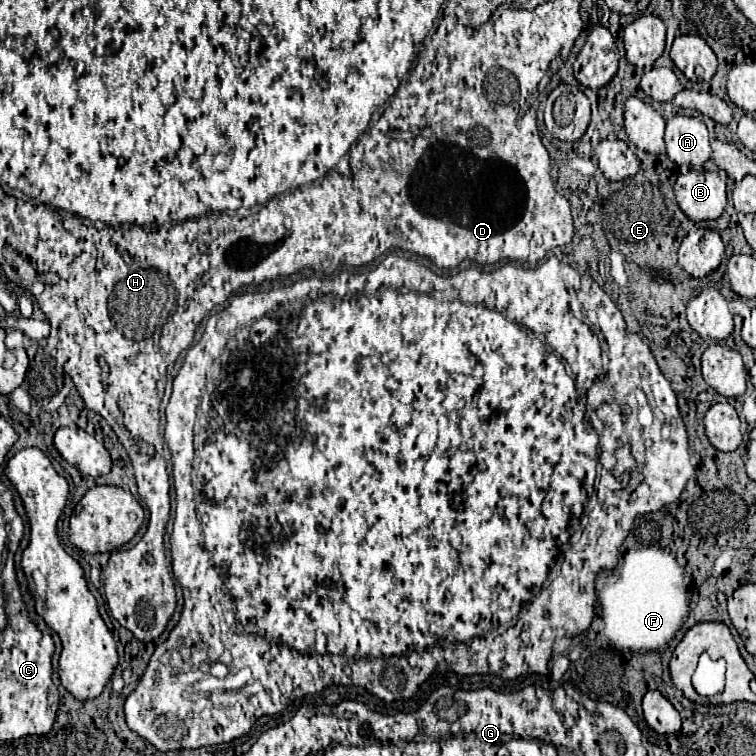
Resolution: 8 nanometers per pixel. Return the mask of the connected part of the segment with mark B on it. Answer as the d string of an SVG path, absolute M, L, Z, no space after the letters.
M717 172L679 174L675 182L675 198L689 220L715 220L725 212L725 182Z

